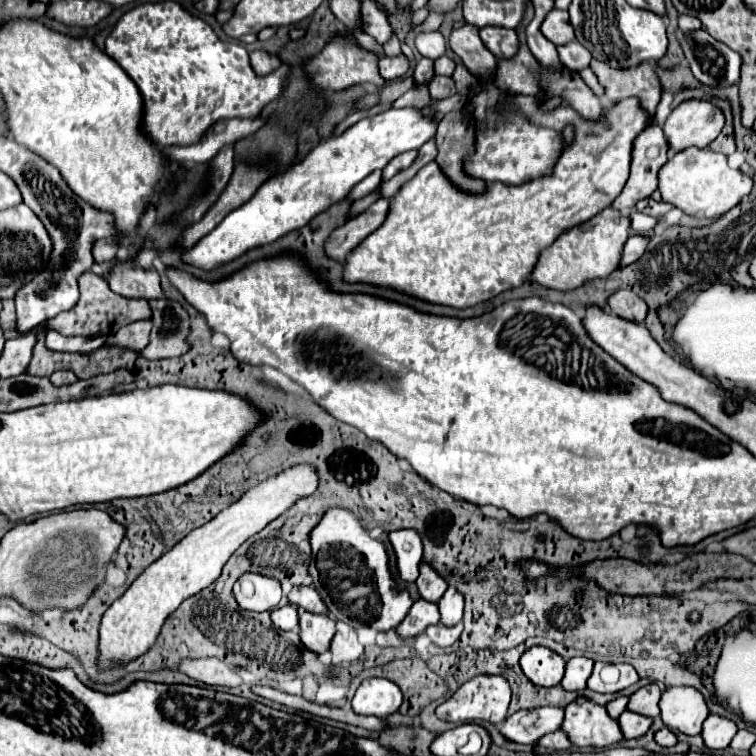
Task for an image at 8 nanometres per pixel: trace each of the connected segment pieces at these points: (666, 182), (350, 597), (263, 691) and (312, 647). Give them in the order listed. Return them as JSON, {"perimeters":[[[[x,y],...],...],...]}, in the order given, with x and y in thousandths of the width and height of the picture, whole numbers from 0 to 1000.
{"perimeters":[[[[913,194],[907,200],[897,200],[870,226],[870,253],[876,255],[876,266],[902,276],[910,284],[929,279],[934,287],[947,290],[979,269],[979,263],[987,261],[992,250],[995,237],[979,224],[968,224],[960,213],[960,205],[942,197]]],[[[442,671],[410,705],[415,776],[439,816],[463,827],[487,827],[497,835],[524,832],[545,803],[545,792],[529,771],[516,763],[513,734],[503,716],[492,713],[476,689],[458,673]]],[[[336,906],[336,909],[333,909],[333,917],[349,922],[349,925],[357,925],[357,927],[373,930],[373,933],[378,933],[378,935],[389,935],[389,938],[394,938],[397,930],[410,930],[410,927],[405,927],[402,922],[384,919],[384,917],[376,917],[376,914],[360,911],[360,909],[347,909],[347,906]]],[[[405,808],[397,811],[397,848],[402,858],[421,866],[434,861],[442,837],[442,819],[437,813],[413,813]]]]}

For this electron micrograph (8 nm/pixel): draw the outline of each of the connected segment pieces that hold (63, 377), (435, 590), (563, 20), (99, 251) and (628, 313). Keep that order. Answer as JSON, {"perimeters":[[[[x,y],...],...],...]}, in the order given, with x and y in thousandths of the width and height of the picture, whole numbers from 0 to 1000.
{"perimeters":[[[[74,491],[71,496],[66,496],[66,504],[74,507],[74,512],[82,512],[82,509],[93,509],[93,507],[101,507],[103,499],[95,493],[95,491]]],[[[556,745],[556,763],[553,763],[550,774],[553,774],[556,790],[569,798],[577,798],[593,779],[593,771],[585,769],[585,763],[563,745]]],[[[730,12],[720,30],[717,30],[717,44],[733,57],[733,60],[749,60],[757,57],[759,49],[759,38],[754,33],[751,25],[751,15],[741,15],[741,12]]],[[[132,316],[124,321],[124,348],[138,348],[148,345],[153,337],[153,324],[148,324],[143,316]]],[[[831,382],[815,385],[812,390],[807,390],[807,396],[802,401],[804,401],[804,406],[807,406],[810,414],[815,414],[817,419],[841,425],[841,427],[852,425],[854,409],[857,409],[854,401],[839,385],[831,385]]]]}

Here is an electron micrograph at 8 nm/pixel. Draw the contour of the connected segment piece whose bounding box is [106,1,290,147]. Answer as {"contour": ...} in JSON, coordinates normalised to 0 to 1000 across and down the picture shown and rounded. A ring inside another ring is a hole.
{"contour":[[[230,1],[222,4],[188,4],[164,17],[140,54],[140,70],[175,102],[190,128],[190,168],[193,179],[212,194],[225,192],[259,192],[272,173],[291,157],[339,157],[344,147],[376,123],[384,99],[384,86],[373,86],[357,99],[339,99],[331,86],[328,67],[317,57],[294,54],[280,36],[265,22],[251,20]]]}

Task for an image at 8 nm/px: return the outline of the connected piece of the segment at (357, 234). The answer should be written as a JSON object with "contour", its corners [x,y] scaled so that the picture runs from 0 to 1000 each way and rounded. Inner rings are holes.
{"contour":[[[503,261],[481,282],[466,287],[455,300],[442,306],[431,319],[431,335],[439,343],[455,345],[468,332],[468,327],[474,327],[492,306],[497,306],[505,298],[516,276],[516,266],[516,261]]]}

